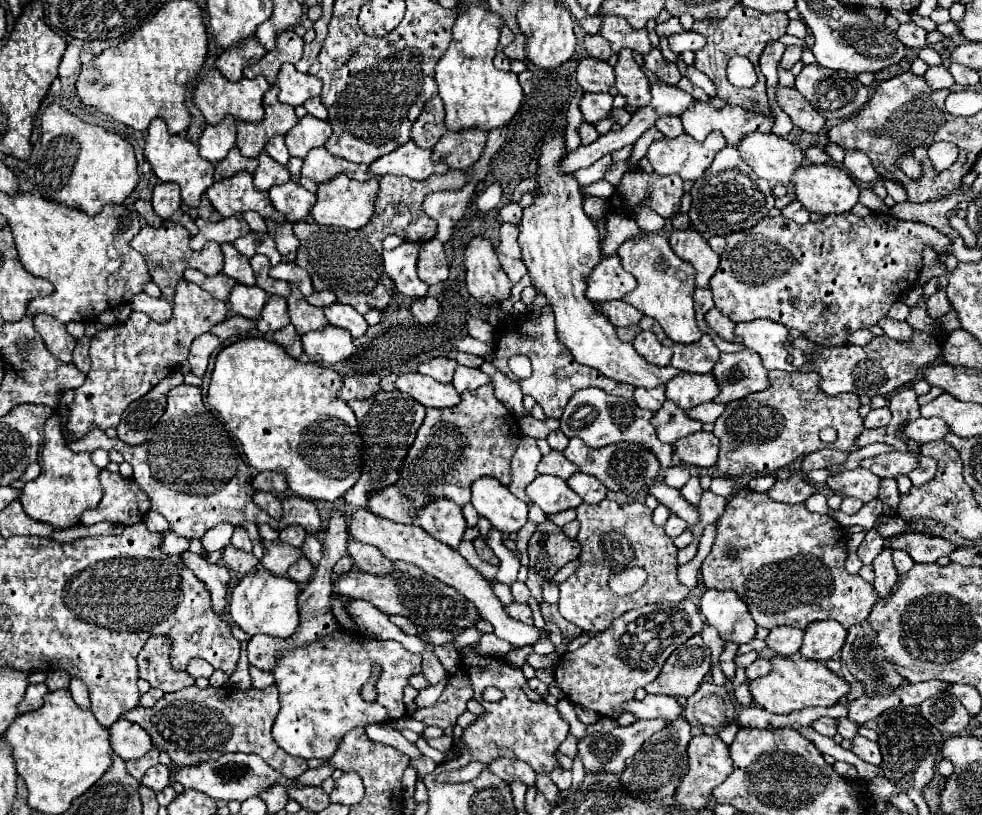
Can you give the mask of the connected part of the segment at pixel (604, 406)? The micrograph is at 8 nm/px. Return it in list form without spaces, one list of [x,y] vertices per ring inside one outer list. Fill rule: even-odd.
[[[590,386],[590,388],[582,388],[574,392],[574,396],[568,400],[564,414],[560,418],[560,430],[568,438],[574,438],[574,436],[580,438],[590,448],[600,448],[600,446],[608,446],[616,442],[638,442],[642,446],[648,446],[658,456],[662,468],[668,468],[672,460],[672,444],[662,444],[656,438],[654,426],[650,424],[652,416],[654,412],[638,408],[634,400],[630,400],[628,404],[628,400],[622,396],[612,396],[604,392],[602,388]]]

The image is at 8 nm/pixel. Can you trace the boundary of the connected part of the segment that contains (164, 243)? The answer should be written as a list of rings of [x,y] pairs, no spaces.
[[[164,222],[160,228],[152,228],[152,226],[142,226],[142,230],[132,238],[130,246],[134,250],[138,250],[150,270],[152,282],[160,288],[162,298],[170,298],[174,294],[176,282],[182,278],[186,268],[196,268],[206,276],[216,276],[218,272],[222,272],[222,250],[220,244],[216,242],[206,242],[202,250],[194,252],[188,246],[188,230],[176,222]]]

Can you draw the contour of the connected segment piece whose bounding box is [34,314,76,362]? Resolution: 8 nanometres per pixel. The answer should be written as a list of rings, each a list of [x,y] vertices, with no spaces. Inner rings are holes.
[[[38,314],[34,318],[34,328],[44,340],[50,354],[54,354],[62,362],[72,362],[72,352],[76,340],[66,332],[66,326],[48,314]]]

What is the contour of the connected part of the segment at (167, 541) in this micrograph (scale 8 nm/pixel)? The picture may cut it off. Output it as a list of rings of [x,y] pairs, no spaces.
[[[168,532],[168,534],[162,536],[160,552],[164,552],[164,554],[180,554],[182,550],[188,550],[188,540],[186,538],[176,536],[174,532]]]

